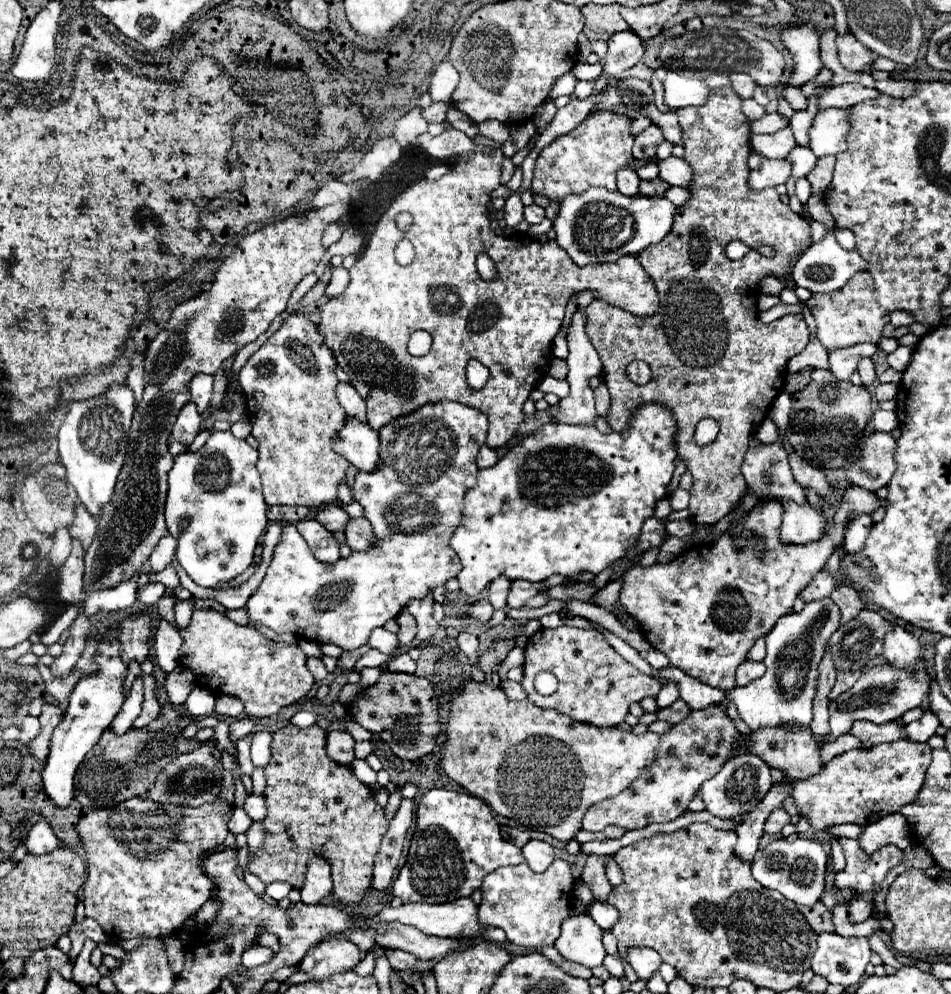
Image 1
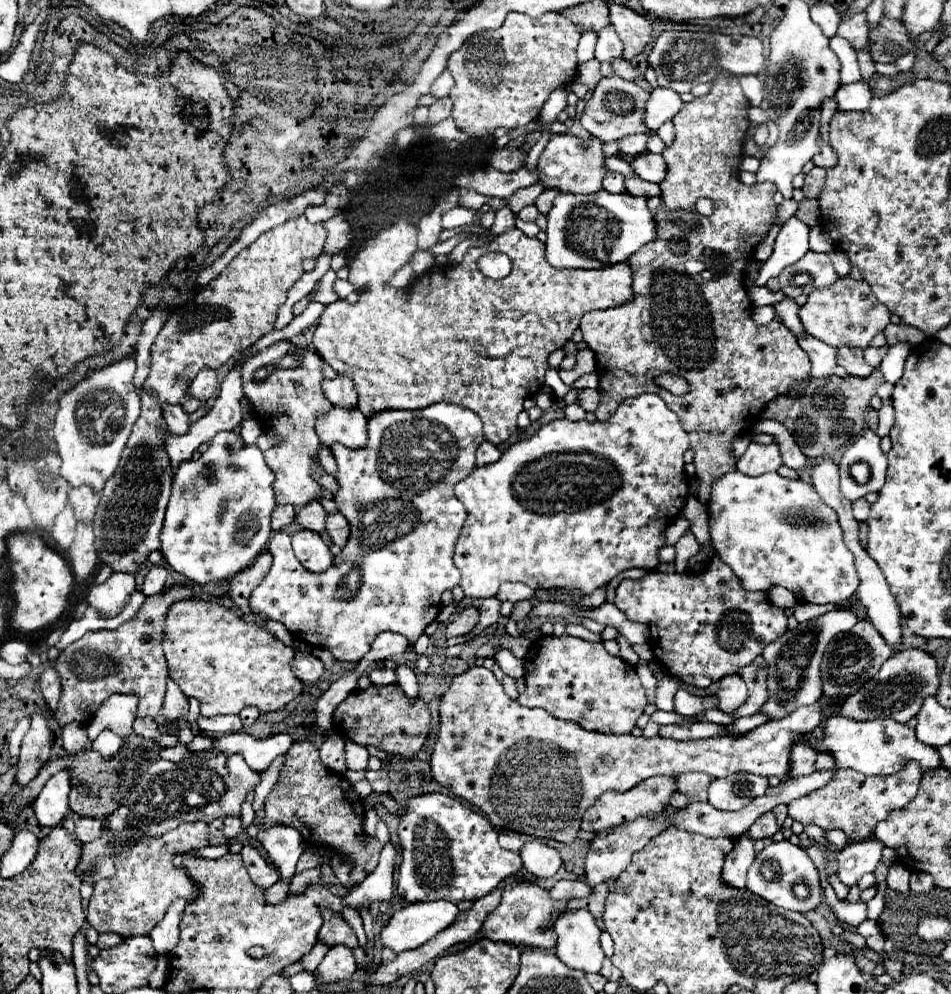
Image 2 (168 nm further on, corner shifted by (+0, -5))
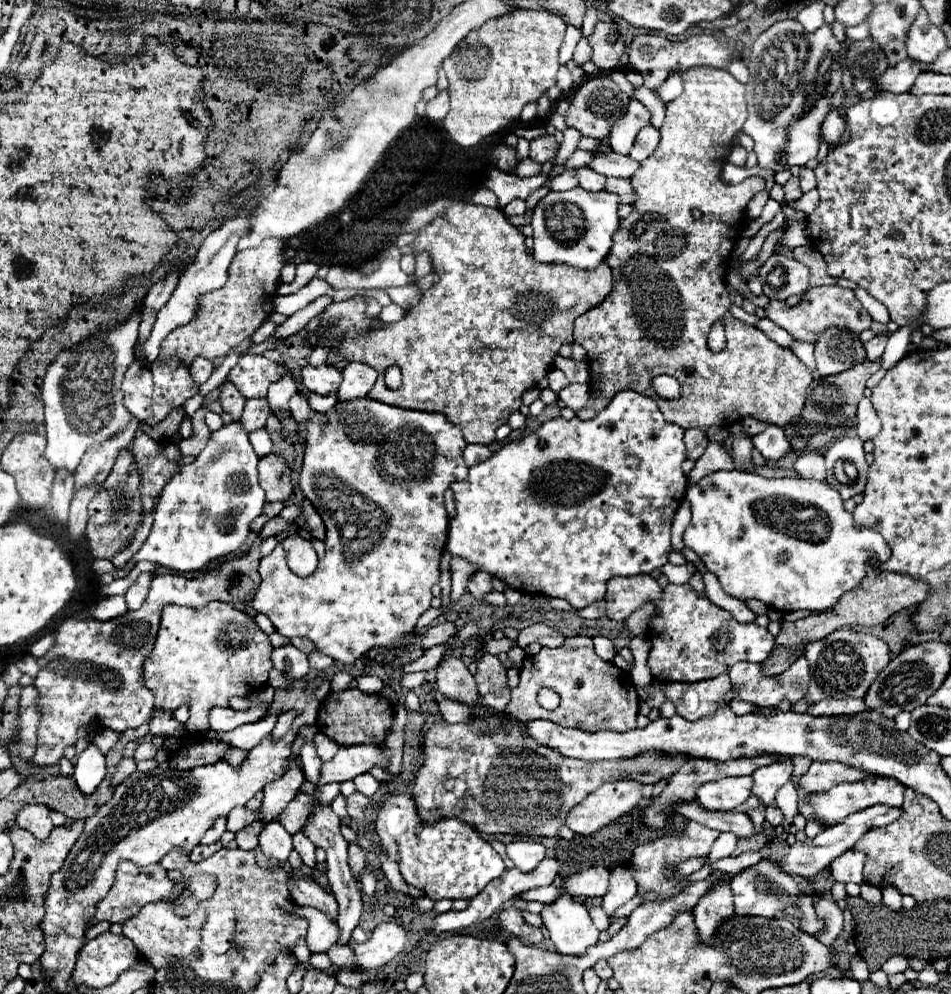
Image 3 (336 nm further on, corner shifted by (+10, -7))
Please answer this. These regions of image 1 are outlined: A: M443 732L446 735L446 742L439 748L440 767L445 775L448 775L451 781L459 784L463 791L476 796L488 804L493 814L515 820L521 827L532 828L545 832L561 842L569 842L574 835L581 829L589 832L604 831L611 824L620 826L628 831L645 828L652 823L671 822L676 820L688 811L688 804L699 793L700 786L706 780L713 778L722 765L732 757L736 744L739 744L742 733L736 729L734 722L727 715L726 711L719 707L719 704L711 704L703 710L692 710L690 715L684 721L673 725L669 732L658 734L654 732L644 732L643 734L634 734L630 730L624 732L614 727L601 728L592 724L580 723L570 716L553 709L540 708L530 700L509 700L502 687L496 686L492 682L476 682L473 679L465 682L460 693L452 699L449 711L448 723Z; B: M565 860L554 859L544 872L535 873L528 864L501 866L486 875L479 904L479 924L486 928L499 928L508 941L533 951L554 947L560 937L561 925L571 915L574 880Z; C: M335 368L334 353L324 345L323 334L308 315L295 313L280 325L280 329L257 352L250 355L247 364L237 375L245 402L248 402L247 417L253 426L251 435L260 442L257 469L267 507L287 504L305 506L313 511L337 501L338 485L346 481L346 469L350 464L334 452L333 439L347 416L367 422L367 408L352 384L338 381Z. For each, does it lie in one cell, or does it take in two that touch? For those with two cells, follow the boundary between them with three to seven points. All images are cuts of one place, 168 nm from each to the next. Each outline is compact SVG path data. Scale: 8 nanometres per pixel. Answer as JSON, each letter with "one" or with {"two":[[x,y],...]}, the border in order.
{"A":{"two":[[661,734],[654,761],[622,791],[612,797],[596,801],[583,814],[582,828]]},"B":"one","C":{"two":[[339,382],[335,386],[335,398],[347,415]]}}

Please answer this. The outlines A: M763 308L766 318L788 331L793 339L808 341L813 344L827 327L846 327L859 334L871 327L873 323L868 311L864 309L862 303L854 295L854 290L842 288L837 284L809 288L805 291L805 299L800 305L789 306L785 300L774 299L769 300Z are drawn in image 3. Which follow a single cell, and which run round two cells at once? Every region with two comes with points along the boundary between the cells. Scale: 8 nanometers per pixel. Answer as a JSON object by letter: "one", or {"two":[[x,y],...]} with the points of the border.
{"A":"one"}

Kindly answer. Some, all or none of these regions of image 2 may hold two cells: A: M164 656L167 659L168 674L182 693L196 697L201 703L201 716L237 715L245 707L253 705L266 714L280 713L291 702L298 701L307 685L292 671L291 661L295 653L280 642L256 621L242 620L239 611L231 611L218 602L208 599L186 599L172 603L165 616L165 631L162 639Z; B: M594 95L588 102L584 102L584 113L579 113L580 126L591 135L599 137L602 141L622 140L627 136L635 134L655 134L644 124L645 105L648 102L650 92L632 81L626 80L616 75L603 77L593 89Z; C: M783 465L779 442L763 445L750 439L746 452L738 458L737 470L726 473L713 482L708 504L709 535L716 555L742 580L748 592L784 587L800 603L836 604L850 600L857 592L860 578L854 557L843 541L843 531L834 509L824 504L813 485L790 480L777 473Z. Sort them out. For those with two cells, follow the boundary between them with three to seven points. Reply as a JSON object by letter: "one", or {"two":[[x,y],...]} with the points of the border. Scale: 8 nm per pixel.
{"A":"one","B":"one","C":{"two":[[736,470],[749,475],[757,475],[768,471],[776,472]]}}

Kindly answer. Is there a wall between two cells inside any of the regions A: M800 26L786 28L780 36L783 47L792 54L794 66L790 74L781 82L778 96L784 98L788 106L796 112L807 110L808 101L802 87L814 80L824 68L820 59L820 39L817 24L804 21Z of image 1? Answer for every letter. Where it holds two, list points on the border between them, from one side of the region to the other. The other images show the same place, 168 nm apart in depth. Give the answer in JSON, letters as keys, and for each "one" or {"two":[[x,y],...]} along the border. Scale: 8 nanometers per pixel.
{"A":"one"}

